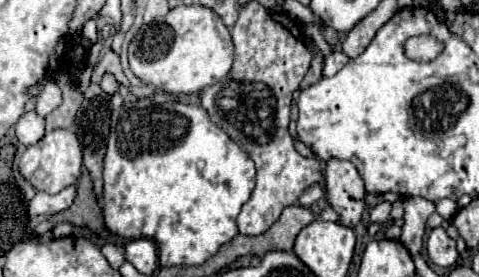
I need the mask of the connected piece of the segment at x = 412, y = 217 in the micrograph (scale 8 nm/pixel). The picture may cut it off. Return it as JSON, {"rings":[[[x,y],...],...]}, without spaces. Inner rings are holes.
{"rings":[[[407,197],[403,201],[405,207],[405,225],[401,233],[401,243],[409,249],[409,253],[415,257],[423,249],[423,235],[425,235],[425,221],[435,211],[435,205],[431,201],[423,201],[421,197]]]}

